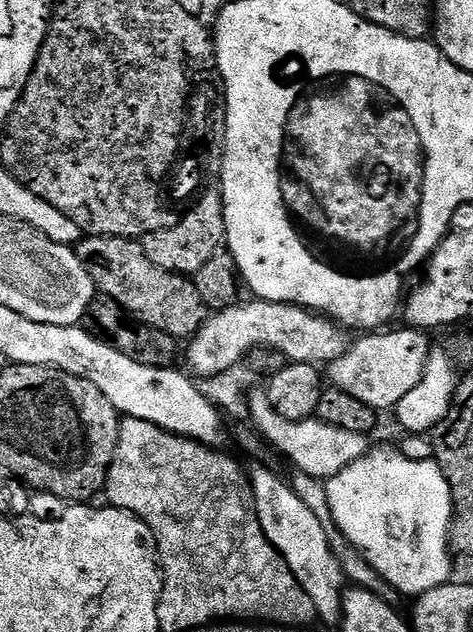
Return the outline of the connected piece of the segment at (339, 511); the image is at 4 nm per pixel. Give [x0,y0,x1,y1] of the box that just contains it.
[326,448,453,592]

